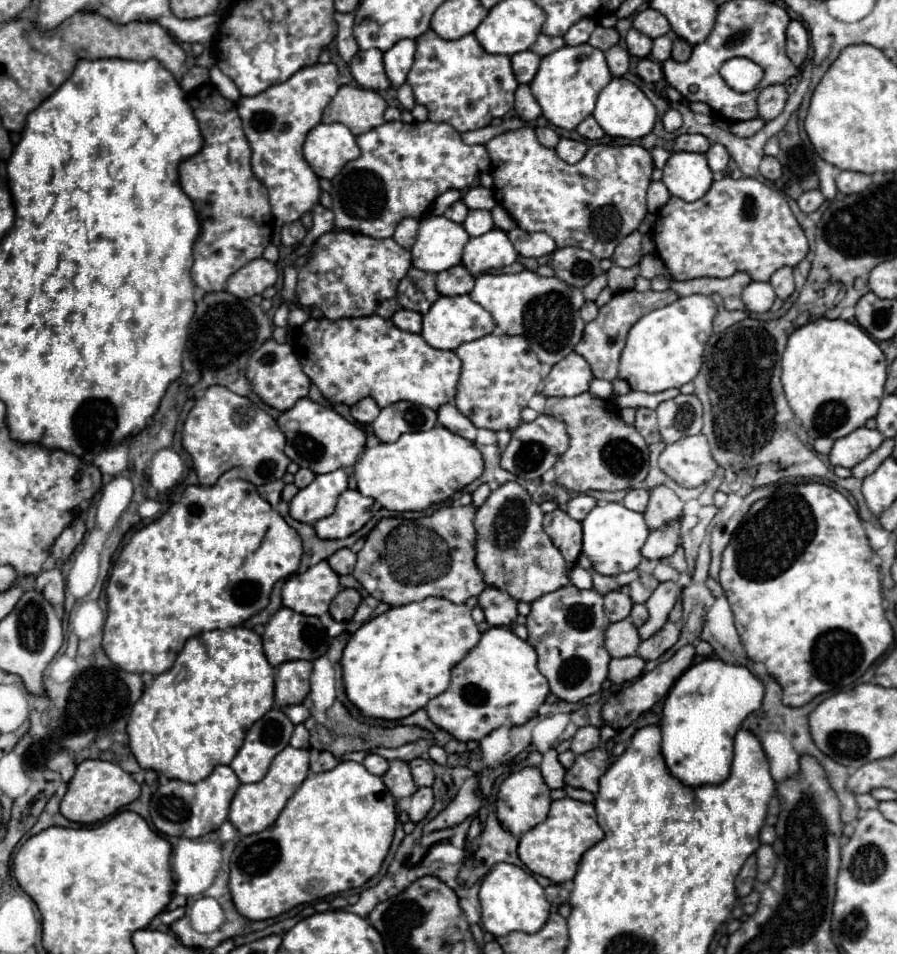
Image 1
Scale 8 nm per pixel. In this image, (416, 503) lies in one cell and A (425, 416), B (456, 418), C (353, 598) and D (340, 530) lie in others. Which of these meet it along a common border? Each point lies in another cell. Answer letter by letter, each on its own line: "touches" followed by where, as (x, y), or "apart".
A: touches (402, 434)
B: touches (460, 436)
C: apart
D: touches (366, 495)

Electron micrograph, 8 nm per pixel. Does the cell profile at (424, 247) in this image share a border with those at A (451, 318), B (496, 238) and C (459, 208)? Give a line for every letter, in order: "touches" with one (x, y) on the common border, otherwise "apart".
A: apart
B: touches (463, 249)
C: touches (452, 220)

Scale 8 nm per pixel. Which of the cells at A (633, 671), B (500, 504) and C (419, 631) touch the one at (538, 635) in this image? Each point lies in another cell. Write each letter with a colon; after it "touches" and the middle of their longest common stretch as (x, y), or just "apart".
A: touches (608, 668)
B: touches (549, 592)
C: apart

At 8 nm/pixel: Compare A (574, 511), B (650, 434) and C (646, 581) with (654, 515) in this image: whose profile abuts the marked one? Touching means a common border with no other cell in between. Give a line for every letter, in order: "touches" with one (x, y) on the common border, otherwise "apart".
A: apart
B: apart
C: apart

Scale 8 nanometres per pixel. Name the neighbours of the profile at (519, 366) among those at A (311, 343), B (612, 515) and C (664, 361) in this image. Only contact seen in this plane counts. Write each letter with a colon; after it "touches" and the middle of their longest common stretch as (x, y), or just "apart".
A: touches (459, 374)
B: apart
C: apart

